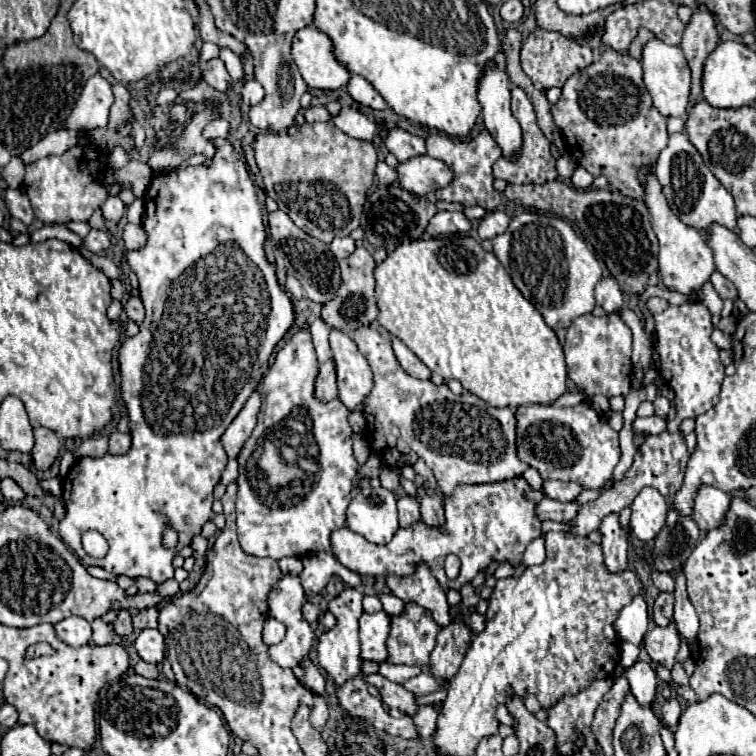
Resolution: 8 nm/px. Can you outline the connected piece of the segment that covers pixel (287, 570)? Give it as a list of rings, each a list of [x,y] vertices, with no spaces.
[[[282,558],[282,560],[280,560],[280,570],[282,570],[282,574],[300,576],[300,572],[302,572],[302,562],[300,562],[298,558]]]

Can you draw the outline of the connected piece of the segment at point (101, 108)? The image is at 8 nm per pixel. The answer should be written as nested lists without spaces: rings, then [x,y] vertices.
[[[96,72],[86,80],[86,86],[70,118],[66,118],[64,127],[76,132],[84,132],[90,130],[92,124],[108,124],[108,112],[112,104],[114,104],[112,86],[108,84],[108,80],[102,78],[100,72]]]

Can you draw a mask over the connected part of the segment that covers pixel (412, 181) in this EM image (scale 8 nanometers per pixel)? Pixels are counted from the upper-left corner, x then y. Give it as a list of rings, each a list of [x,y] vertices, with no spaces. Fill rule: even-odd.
[[[428,154],[400,162],[396,172],[400,186],[416,196],[426,196],[428,192],[444,188],[452,182],[452,170],[442,160]]]

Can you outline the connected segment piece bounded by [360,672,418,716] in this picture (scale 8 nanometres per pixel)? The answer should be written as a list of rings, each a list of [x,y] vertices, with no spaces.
[[[360,674],[368,684],[374,684],[380,692],[380,698],[382,702],[388,706],[388,708],[398,708],[400,712],[406,712],[408,716],[412,716],[416,710],[418,710],[418,704],[414,700],[414,694],[404,690],[402,684],[394,684],[390,682],[388,678],[384,678],[382,674]]]

